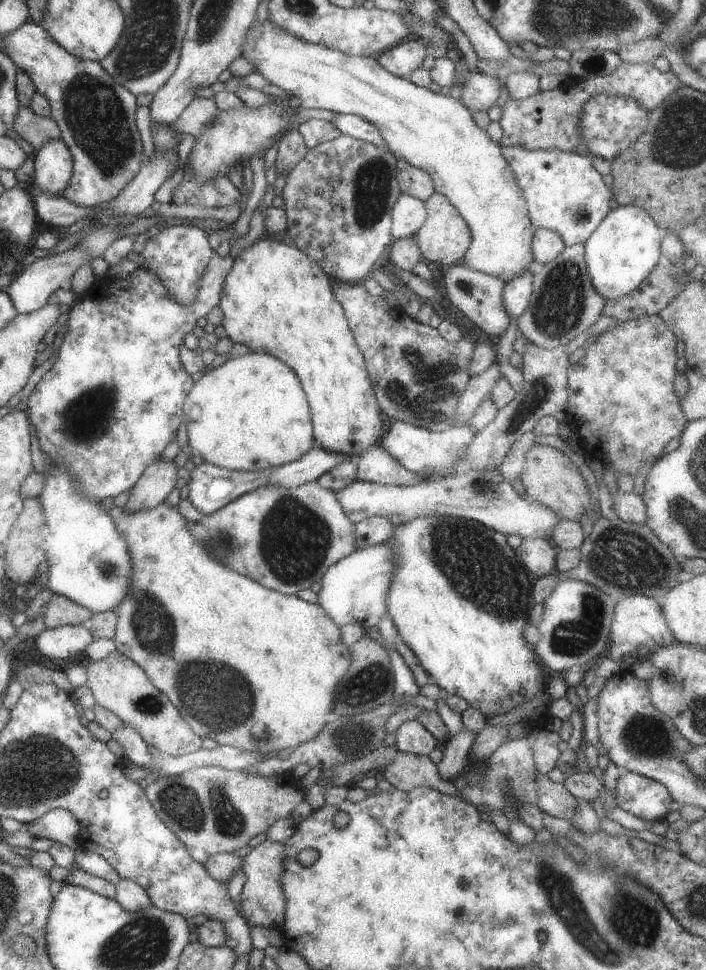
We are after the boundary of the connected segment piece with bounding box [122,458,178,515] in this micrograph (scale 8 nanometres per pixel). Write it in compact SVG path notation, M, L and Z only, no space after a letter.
M159 459L153 461L127 491L127 501L122 508L127 515L146 511L164 501L174 488L177 467Z

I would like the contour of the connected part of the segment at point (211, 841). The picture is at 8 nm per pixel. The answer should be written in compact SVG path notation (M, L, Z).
M201 765L173 776L159 776L148 780L145 798L153 807L156 817L181 841L189 856L203 864L211 855L230 853L247 845L253 836L265 832L277 819L289 816L304 800L304 792L290 771L276 775L252 775L242 770L224 769L215 765Z

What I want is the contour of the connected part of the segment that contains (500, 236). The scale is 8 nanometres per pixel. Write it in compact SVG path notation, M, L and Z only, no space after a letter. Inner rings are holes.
M268 19L263 24L252 23L240 56L253 64L256 72L265 80L297 97L302 108L323 108L372 122L381 133L383 144L391 152L399 154L411 166L427 172L434 192L447 198L469 229L470 243L463 253L461 264L468 269L500 278L504 283L528 270L533 260L530 242L534 230L527 216L523 193L501 154L501 146L491 140L483 129L475 126L471 113L459 99L415 86L403 77L393 76L379 66L374 57L346 55L335 49L301 41L294 36L294 32L287 33Z

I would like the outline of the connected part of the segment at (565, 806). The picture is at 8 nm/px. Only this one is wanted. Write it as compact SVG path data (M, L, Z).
M536 772L536 805L549 816L571 820L575 814L577 799L571 796L561 783L553 783L545 774Z

